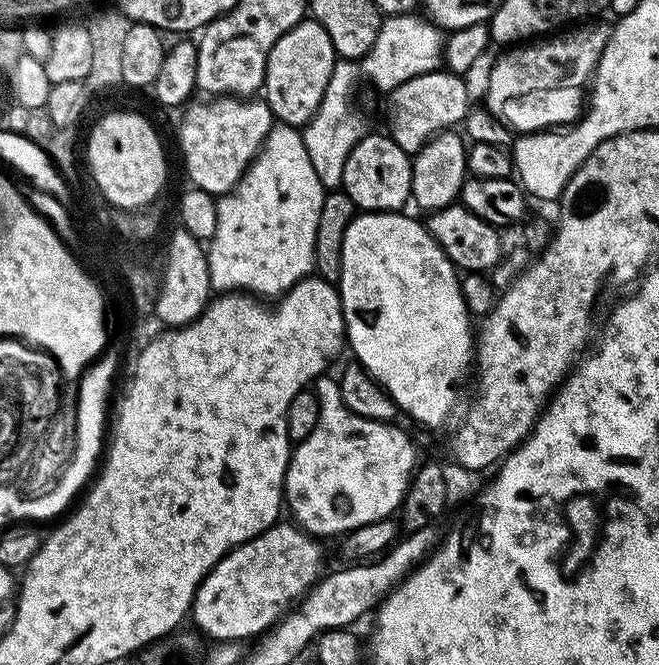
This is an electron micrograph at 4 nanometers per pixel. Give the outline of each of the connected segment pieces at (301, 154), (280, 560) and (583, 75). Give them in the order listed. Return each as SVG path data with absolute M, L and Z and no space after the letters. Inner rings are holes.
M279 122L273 123L271 130L266 134L262 142L260 152L253 158L248 166L248 171L244 172L242 178L229 190L219 197L216 202L216 213L218 214L218 226L214 226L214 234L206 248L208 258L208 273L213 289L217 293L227 294L230 292L242 292L251 294L257 298L279 298L288 292L300 280L309 275L314 268L314 234L318 234L318 218L322 214L322 202L324 201L326 191L322 182L318 180L317 171L314 170L313 163L306 152L306 145L303 141L301 129L292 128L288 124Z
M277 522L252 540L238 545L204 575L204 581L198 586L196 597L192 600L190 620L209 636L209 641L247 641L248 636L259 637L288 615L290 610L295 609L309 589L320 580L320 567L324 564L324 552L320 549L321 541L309 536L295 523L284 523Z
M600 20L573 27L563 33L564 38L552 42L534 42L503 51L506 53L490 70L484 106L492 115L500 117L499 109L504 108L504 102L510 102L514 96L520 96L528 90L583 87L595 73L611 33L611 25Z

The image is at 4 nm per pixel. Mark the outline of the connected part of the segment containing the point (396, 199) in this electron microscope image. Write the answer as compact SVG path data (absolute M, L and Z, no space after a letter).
M365 134L346 158L342 191L356 203L357 209L365 212L394 212L403 209L403 204L409 203L412 195L412 161L409 153L404 152L402 146L394 143L387 134Z

